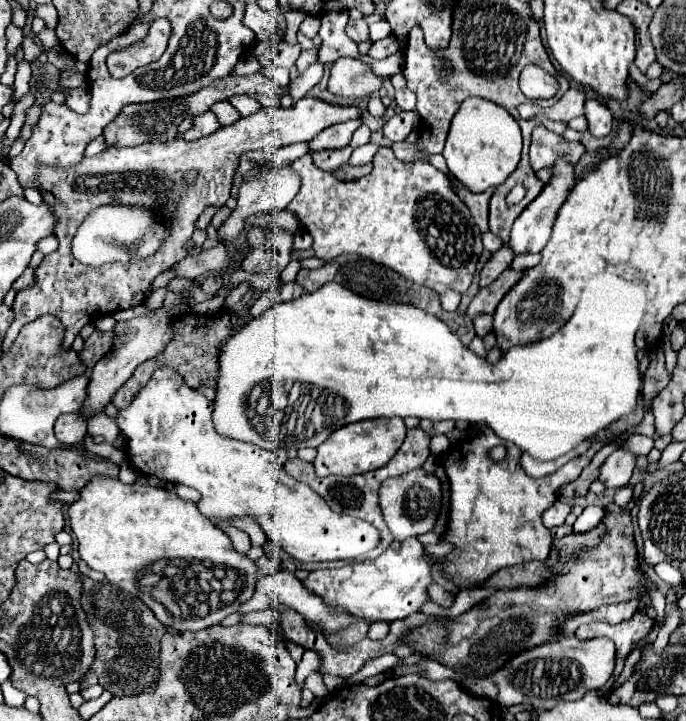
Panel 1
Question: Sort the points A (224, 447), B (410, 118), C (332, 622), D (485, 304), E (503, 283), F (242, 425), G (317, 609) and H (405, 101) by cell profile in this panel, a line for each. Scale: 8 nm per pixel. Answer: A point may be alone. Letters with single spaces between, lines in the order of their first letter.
A
B
C G
D E
F
H

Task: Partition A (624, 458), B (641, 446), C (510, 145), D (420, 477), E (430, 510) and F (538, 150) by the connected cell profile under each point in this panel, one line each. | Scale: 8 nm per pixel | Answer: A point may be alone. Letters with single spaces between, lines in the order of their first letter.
A
B
C
D E
F

